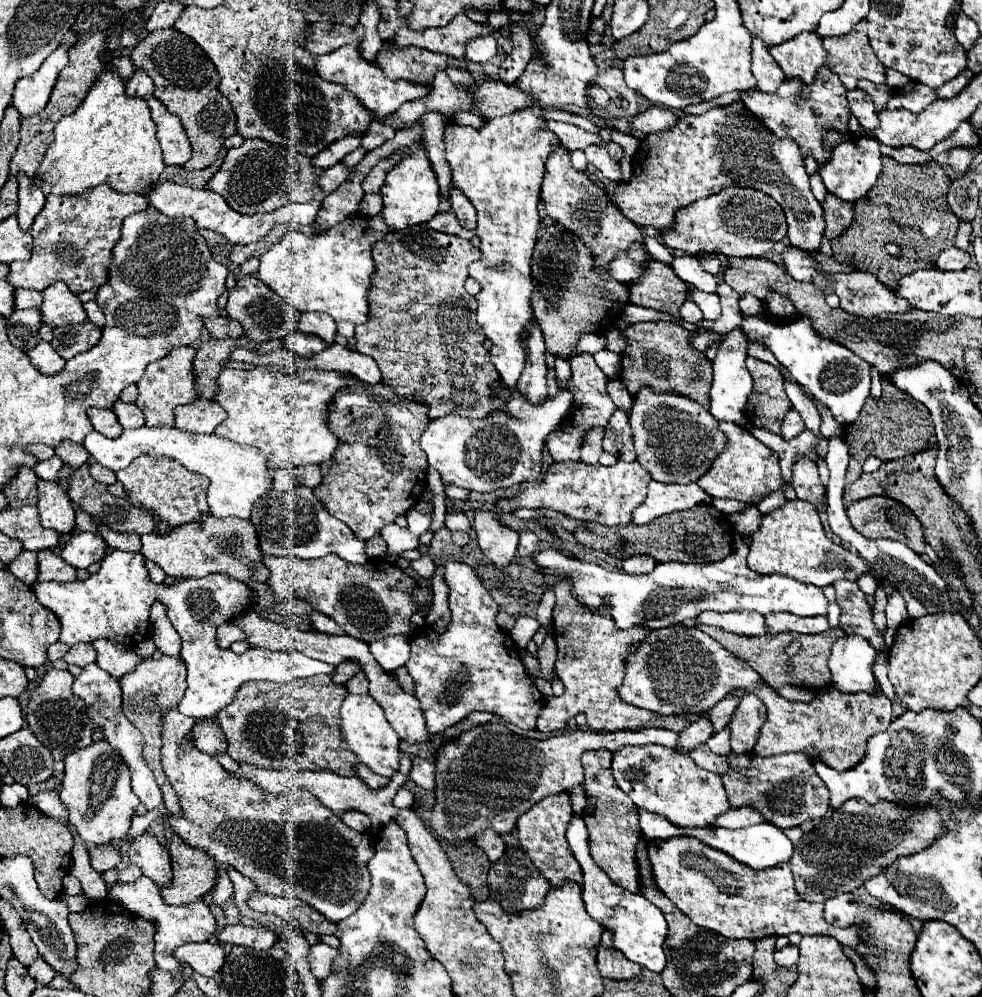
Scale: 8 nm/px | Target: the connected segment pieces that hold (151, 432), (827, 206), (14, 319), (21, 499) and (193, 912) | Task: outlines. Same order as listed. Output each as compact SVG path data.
M139 427L139 429L123 429L121 437L107 439L105 435L91 431L81 443L91 461L119 471L127 467L135 457L149 453L151 457L169 457L179 461L183 467L203 473L211 481L211 513L219 519L223 517L239 517L249 519L253 503L271 489L271 477L267 463L263 463L263 455L253 447L239 447L237 443L227 443L217 435L191 435L189 431L179 431L175 427Z
M827 195L825 203L823 203L823 211L825 211L825 223L827 223L827 227L825 227L827 239L839 237L853 223L853 205L839 203L839 199L835 199L833 195Z
M39 309L15 311L7 319L9 341L21 351L29 351L31 347L35 347L35 343L39 343L39 335L37 335L39 327L41 327Z
M19 467L15 479L3 487L3 495L9 499L9 507L17 509L23 505L37 503L37 475L29 467Z
M141 877L137 883L131 883L131 885L119 885L119 883L109 885L109 899L113 899L119 905L127 907L129 911L137 913L141 919L153 923L153 927L155 927L155 963L159 967L163 967L165 971L175 971L175 975L183 975L181 973L183 965L171 955L171 951L175 947L191 943L191 941L207 941L207 937L217 931L215 919L209 911L209 905L203 901L203 897L195 899L193 903L183 905L183 907L171 907L159 899L157 885L147 877Z

